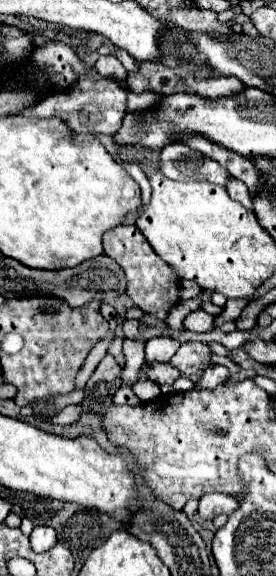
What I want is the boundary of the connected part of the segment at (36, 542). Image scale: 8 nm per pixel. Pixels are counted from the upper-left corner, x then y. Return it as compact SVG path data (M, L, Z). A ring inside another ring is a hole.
M34 527L30 543L36 553L46 553L50 547L56 545L56 531L52 531L52 527Z

